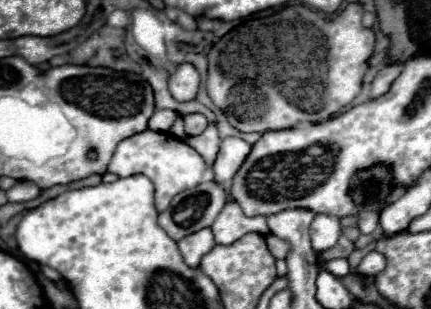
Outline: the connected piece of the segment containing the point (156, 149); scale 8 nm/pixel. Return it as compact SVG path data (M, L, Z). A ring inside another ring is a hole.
M144 130L140 134L134 134L122 140L108 164L108 172L116 176L130 176L138 172L146 174L156 186L156 210L158 212L164 212L176 194L198 186L206 176L206 168L208 166L204 158L194 148L190 148L188 144L184 144L182 140L174 138L168 132L152 132L152 130Z

